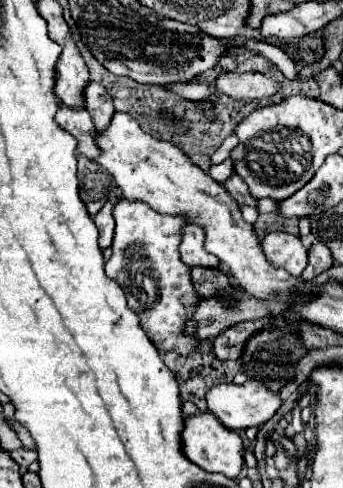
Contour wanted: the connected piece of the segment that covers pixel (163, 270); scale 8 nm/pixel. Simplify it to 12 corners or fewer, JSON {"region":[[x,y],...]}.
{"region":[[120,200],[106,274],[160,352],[190,356],[202,296],[186,218]]}

